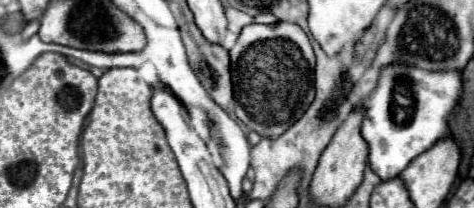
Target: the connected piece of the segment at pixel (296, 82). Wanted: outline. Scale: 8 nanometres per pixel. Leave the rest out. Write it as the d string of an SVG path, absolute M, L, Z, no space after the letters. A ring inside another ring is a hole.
M290 22L266 24L248 24L242 28L230 54L230 70L234 84L234 112L236 116L262 138L276 138L284 134L312 104L314 100L314 52L306 32Z

